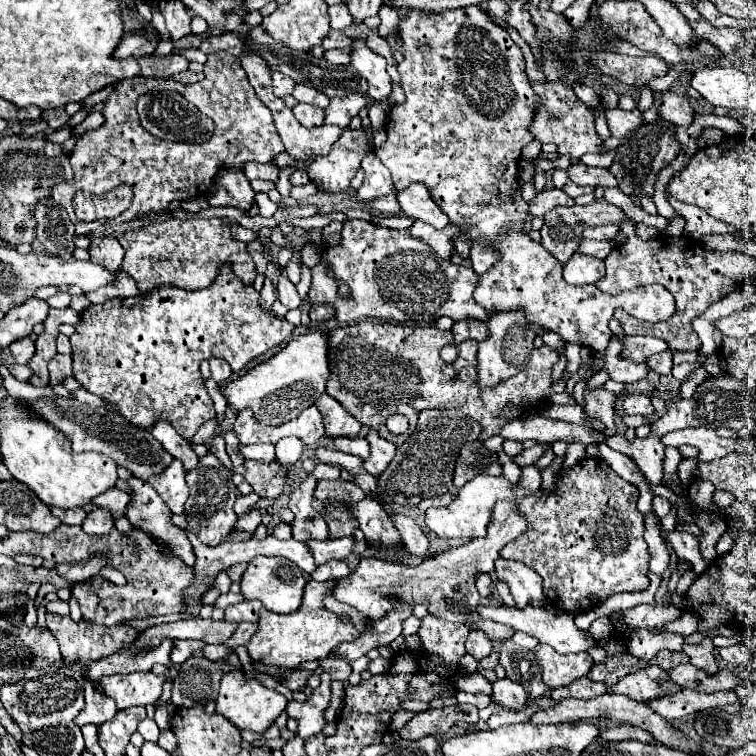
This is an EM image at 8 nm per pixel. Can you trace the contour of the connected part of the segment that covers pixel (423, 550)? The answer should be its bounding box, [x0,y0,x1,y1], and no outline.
[391,514,431,558]

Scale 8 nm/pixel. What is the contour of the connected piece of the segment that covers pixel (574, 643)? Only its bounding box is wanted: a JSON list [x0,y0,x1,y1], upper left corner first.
[479,604,597,654]

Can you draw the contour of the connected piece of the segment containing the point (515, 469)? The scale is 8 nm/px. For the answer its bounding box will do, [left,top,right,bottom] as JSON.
[499,450,519,482]

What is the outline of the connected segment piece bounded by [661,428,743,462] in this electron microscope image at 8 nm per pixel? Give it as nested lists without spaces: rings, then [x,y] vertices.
[[[685,428],[685,430],[675,430],[669,432],[661,438],[661,442],[665,446],[683,446],[683,444],[691,444],[695,448],[699,448],[699,452],[703,454],[703,462],[711,462],[717,458],[727,456],[729,452],[743,452],[743,446],[737,446],[735,440],[727,440],[717,436],[715,430],[711,428]]]

